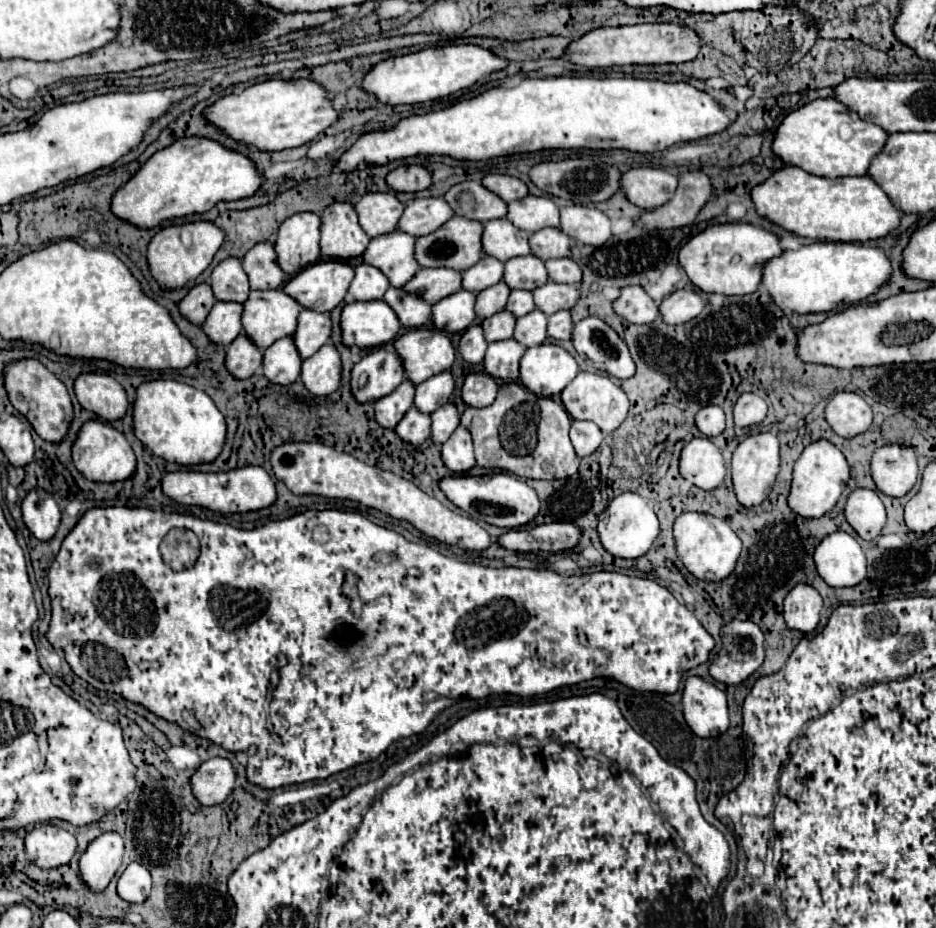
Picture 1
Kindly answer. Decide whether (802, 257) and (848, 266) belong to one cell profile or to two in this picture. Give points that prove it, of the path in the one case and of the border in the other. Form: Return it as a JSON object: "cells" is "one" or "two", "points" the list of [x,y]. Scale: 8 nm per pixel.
{"cells":"one","points":[[845,266]]}

